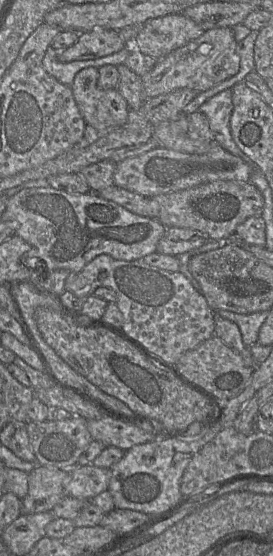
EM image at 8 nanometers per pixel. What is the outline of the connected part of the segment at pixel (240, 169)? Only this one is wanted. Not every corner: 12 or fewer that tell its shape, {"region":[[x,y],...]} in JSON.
{"region":[[215,143],[158,147],[116,163],[119,188],[153,198],[216,180],[252,164]]}

